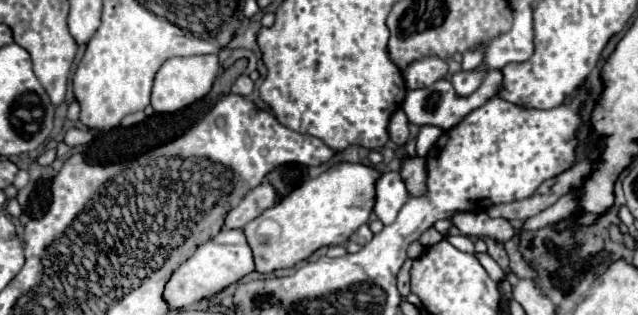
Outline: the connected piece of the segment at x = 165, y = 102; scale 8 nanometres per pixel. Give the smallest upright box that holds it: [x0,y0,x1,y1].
[151,55,219,113]

